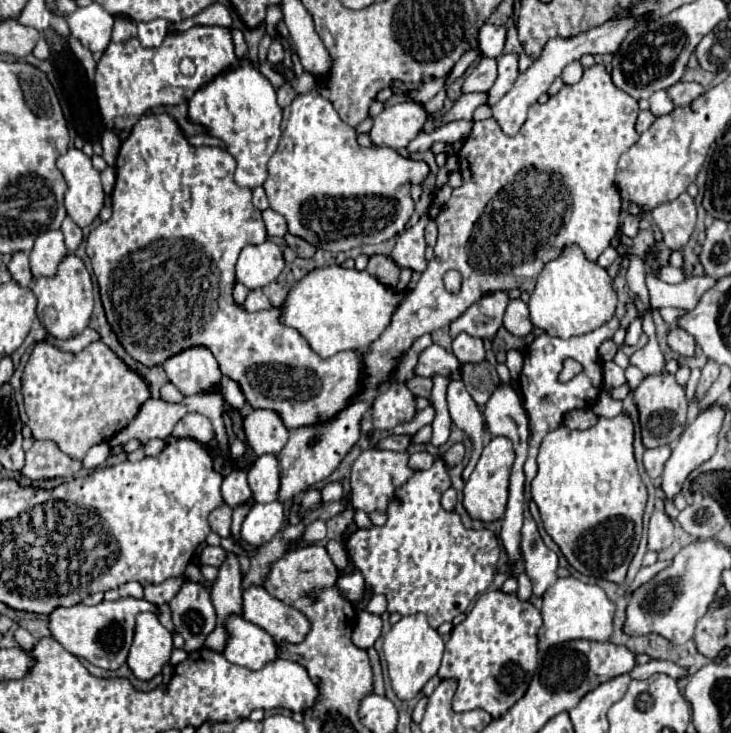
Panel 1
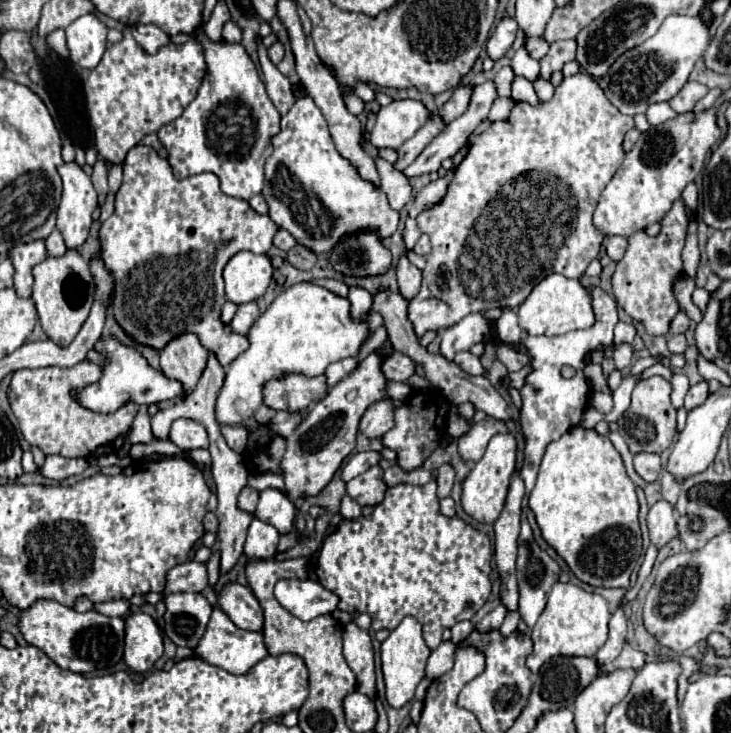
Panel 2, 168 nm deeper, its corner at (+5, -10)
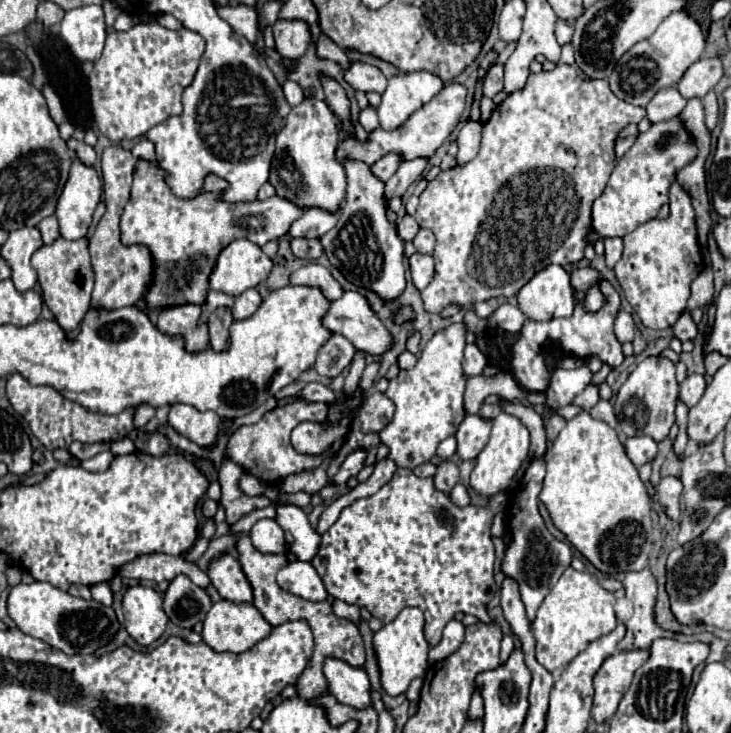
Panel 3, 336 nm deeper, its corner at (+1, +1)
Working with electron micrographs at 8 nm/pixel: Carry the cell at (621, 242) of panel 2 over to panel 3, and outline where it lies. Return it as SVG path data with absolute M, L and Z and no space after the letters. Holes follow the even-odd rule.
M614 236L614 238L604 238L604 246L606 246L606 264L608 268L614 268L614 264L620 260L622 256L622 238Z

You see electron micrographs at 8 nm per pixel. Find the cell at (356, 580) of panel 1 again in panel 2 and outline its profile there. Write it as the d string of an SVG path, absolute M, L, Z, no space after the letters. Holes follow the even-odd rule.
M280 579L274 587L274 597L302 621L332 613L338 605L338 597L314 579Z

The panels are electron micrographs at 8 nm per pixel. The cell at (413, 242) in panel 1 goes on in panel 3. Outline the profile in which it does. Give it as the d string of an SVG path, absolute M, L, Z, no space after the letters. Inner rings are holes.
M412 254L410 256L410 276L418 290L426 288L434 276L434 260L430 254Z

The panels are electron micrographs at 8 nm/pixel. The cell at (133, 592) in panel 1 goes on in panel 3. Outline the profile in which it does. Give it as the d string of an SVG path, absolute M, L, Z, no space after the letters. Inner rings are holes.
M106 582L96 584L96 586L92 586L90 590L92 590L92 598L94 598L96 602L100 602L100 604L104 604L104 606L112 606L114 594L112 594L112 590L110 590L110 586L108 586Z

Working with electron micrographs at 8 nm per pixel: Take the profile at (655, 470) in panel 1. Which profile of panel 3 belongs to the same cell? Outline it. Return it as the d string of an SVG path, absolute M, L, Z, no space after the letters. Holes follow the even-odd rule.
M634 436L634 438L626 438L624 442L626 446L626 454L632 460L632 464L636 468L652 462L658 454L658 444L650 438L650 436Z

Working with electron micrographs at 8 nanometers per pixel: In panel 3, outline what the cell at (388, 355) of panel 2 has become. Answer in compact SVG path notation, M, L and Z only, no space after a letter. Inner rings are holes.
M344 292L342 298L334 300L332 306L330 306L330 312L324 316L322 324L328 330L332 330L334 334L342 334L344 338L348 338L354 344L354 348L364 350L366 354L382 356L384 352L388 352L392 348L392 334L390 334L390 330L380 322L376 312L370 308L366 296L362 296L360 292Z

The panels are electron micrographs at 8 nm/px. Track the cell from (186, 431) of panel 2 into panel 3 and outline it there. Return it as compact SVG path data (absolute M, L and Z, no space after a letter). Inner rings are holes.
M174 404L168 414L168 424L198 446L210 446L216 440L218 422L214 412L198 412L188 404Z

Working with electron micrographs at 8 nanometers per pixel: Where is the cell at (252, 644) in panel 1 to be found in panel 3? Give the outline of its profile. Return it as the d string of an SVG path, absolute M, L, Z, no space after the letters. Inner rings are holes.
M220 600L206 614L204 628L202 628L202 642L208 644L214 652L242 654L250 650L254 644L258 644L260 640L264 640L266 636L270 636L270 632L272 632L272 626L252 604L234 604L228 600Z

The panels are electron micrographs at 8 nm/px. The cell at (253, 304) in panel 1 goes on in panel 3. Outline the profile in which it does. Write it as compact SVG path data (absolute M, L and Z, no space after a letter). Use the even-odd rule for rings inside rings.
M256 288L252 290L246 290L242 292L240 296L236 296L236 302L232 306L232 316L234 320L244 320L244 318L250 318L262 304L262 298L258 294Z

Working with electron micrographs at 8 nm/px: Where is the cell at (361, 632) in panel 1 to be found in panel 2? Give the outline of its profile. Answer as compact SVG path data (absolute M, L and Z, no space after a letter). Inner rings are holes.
M350 621L344 625L342 637L344 637L344 657L358 681L356 691L368 695L374 701L376 683L374 683L374 653L370 635L362 631L354 621Z

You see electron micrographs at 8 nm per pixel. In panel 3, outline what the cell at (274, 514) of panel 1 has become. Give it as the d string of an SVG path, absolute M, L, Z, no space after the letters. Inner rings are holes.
M262 518L258 520L252 530L250 530L250 540L260 552L272 552L272 554L282 554L284 550L284 532L272 518Z

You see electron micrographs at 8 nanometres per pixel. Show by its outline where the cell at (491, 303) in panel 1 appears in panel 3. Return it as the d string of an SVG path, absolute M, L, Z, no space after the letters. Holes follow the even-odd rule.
M450 324L448 328L436 332L432 340L422 350L418 364L412 370L400 370L400 374L390 380L386 396L396 404L396 414L392 422L380 432L382 444L390 448L390 458L400 468L414 470L416 466L430 462L438 444L456 434L458 424L464 420L464 388L466 376L462 372L462 348L466 346L466 324Z

